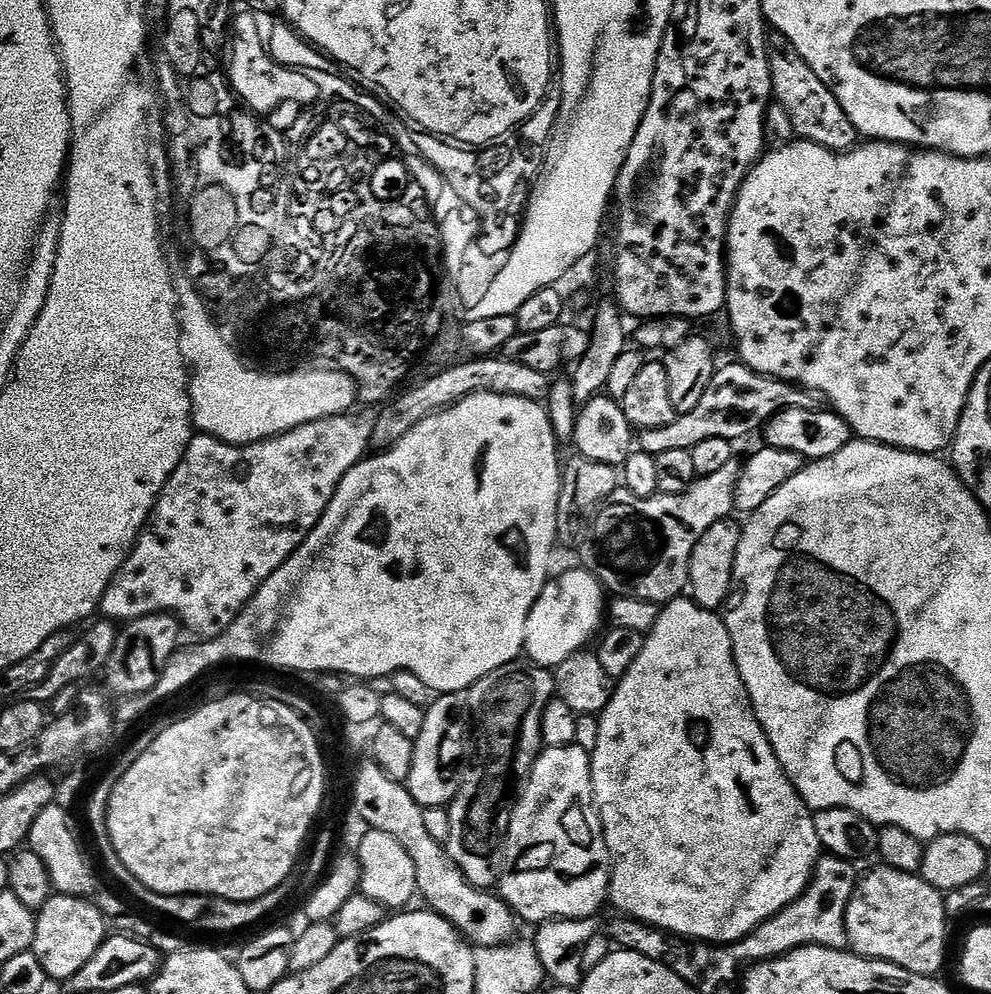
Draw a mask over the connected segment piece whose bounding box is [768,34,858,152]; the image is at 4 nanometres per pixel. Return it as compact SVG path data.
M776 34L771 37L768 45L768 61L772 67L775 103L781 104L786 110L792 123L792 131L799 139L809 140L818 146L826 146L832 152L851 152L853 148L857 147L858 133L854 122L848 120L848 115L842 110L838 98L834 98L834 94L826 86L826 82L822 82L822 78L818 78L818 74L814 74L814 70L810 70L808 63L796 53L794 46L785 36Z

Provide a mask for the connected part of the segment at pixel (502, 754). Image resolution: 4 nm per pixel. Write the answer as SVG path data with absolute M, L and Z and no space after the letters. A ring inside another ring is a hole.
M531 662L507 664L472 685L466 693L466 708L474 729L474 752L472 769L463 773L458 794L447 805L450 814L450 838L446 845L450 858L462 870L462 874L475 888L491 889L500 879L500 866L504 841L508 839L508 827L512 806L518 799L516 772L527 773L542 751L542 714L556 696L556 678L549 669Z

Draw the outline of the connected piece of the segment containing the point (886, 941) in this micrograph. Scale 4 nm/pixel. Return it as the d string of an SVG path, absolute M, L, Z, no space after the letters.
M879 866L861 879L846 910L848 948L867 960L885 960L914 974L936 976L948 956L948 924L944 898L919 874Z

